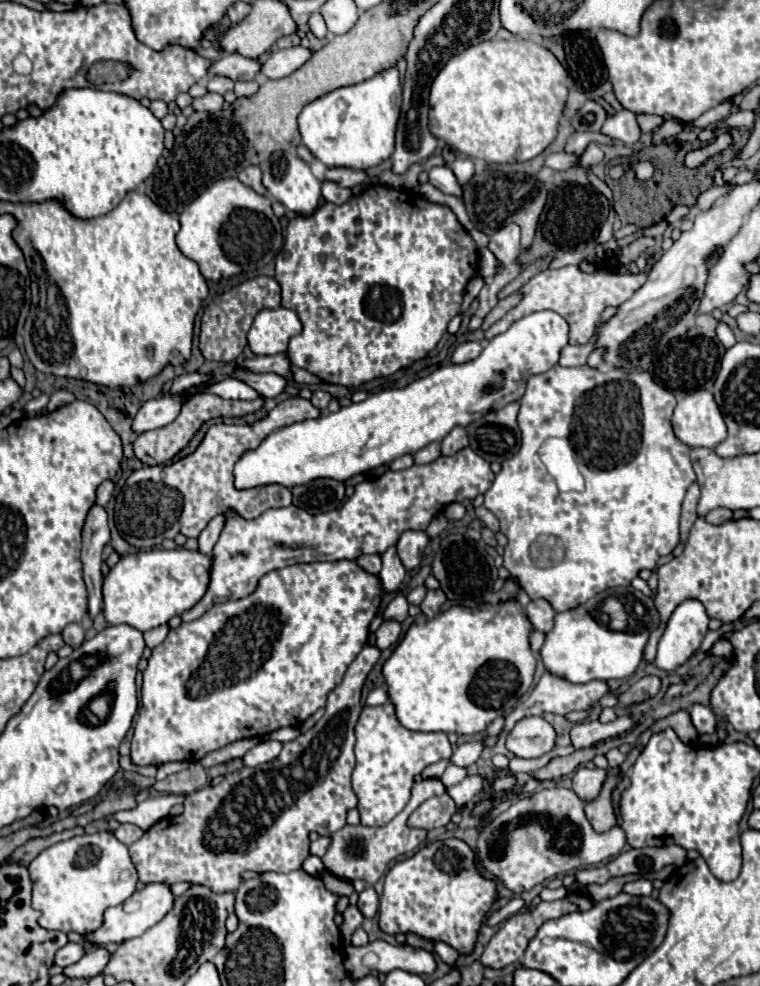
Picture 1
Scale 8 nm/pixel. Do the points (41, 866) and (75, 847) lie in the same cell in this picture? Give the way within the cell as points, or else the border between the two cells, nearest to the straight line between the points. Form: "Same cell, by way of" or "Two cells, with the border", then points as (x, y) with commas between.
Same cell, by way of (61, 865)

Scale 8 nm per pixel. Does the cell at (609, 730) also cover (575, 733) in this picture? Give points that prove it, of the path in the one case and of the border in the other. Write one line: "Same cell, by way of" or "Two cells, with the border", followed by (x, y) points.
Same cell, by way of (592, 728)

